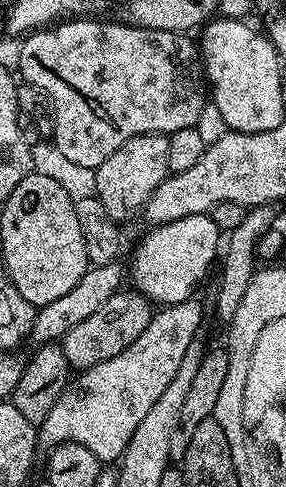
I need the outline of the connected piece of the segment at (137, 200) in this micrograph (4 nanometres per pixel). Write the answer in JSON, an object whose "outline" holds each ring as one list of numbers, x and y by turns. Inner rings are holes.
{"outline":[[145,133,144,135,136,135,132,139,128,139,128,143,124,143,124,147,120,147,120,151,112,151,112,155,108,155,108,159,104,159,104,163,100,163,97,169,93,170,94,189,98,201,104,207,104,211,108,211,108,215,119,223,130,221,134,216,141,214,145,210,146,204,152,199,152,195,156,191,156,187,160,187,160,183,164,183,164,179,171,174,168,167,168,136,164,133]]}

